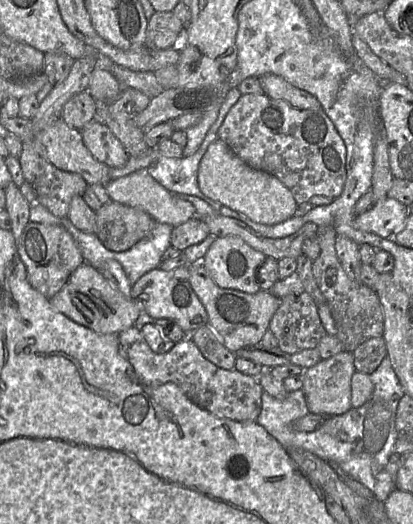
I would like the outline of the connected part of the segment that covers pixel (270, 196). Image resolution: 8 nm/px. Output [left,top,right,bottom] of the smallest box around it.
[197,138,298,223]

